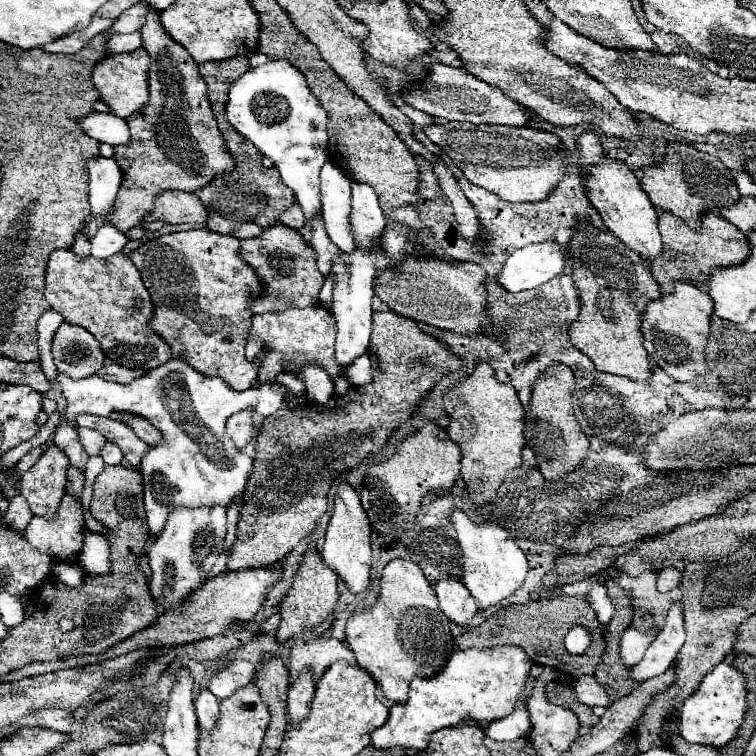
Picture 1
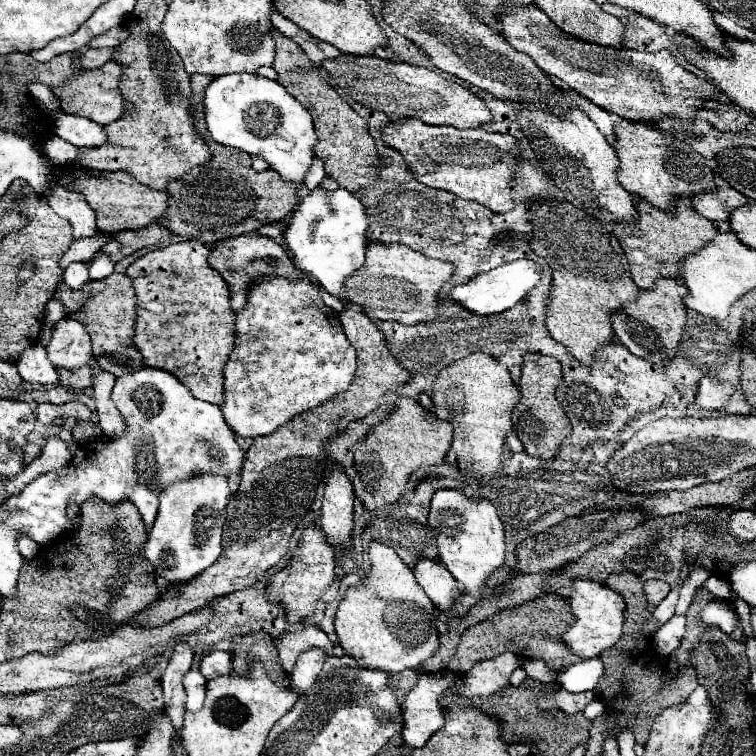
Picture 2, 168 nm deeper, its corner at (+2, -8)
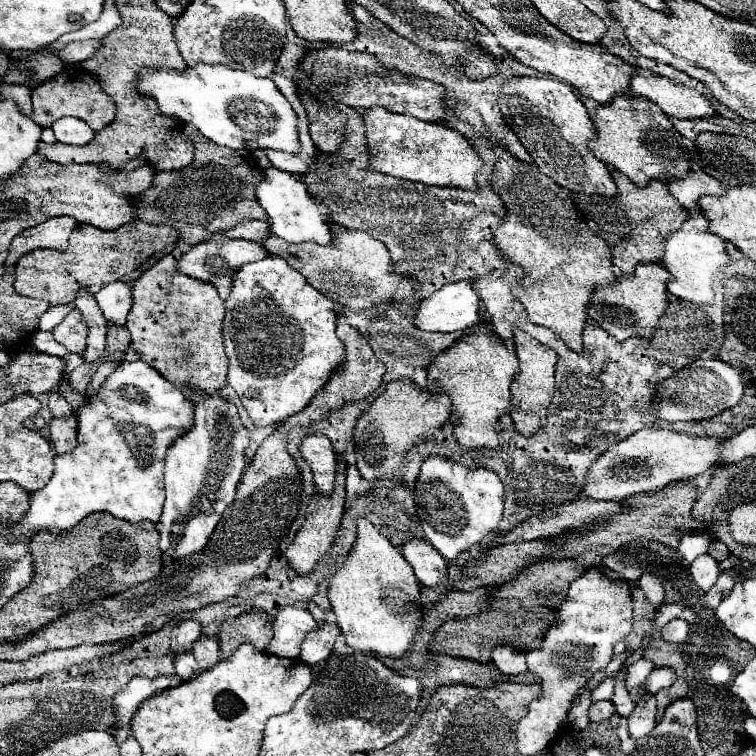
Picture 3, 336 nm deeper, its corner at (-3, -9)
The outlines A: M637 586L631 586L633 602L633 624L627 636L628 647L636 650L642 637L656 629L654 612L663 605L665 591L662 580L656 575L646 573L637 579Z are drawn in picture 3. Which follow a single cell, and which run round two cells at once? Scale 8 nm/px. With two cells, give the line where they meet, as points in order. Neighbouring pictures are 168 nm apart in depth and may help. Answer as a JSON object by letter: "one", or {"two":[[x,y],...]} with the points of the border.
{"A":{"two":[[637,586],[646,597],[658,608]]}}

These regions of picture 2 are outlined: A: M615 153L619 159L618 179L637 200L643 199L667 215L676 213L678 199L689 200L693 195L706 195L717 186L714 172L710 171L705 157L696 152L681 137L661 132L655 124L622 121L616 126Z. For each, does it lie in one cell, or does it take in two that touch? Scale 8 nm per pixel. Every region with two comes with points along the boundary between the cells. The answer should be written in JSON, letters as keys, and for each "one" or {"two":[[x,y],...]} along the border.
{"A":"one"}

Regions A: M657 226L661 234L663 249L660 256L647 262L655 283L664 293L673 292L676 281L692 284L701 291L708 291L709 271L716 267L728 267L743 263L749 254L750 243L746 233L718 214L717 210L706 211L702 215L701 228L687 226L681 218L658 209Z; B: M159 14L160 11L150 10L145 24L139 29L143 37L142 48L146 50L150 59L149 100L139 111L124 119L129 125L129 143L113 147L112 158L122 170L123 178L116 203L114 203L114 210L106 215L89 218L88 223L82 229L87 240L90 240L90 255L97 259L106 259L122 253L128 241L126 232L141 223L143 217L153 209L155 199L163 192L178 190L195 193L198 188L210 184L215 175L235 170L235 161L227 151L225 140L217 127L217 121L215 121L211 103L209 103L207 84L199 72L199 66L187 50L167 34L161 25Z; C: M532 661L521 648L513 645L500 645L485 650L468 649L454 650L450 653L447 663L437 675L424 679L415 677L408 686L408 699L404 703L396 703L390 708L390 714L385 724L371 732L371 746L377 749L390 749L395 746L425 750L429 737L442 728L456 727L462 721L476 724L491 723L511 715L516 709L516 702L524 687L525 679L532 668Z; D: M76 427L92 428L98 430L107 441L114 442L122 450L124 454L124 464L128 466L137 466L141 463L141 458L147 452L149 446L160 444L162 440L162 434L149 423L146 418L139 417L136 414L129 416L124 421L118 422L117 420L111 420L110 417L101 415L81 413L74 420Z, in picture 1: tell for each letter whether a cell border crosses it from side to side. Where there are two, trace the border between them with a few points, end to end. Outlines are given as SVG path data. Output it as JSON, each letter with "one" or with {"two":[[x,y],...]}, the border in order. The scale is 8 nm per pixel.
{"A":"one","B":{"two":[[125,234],[106,221],[94,233],[91,240]]},"C":"one","D":{"two":[[124,421],[135,434],[148,446]]}}

